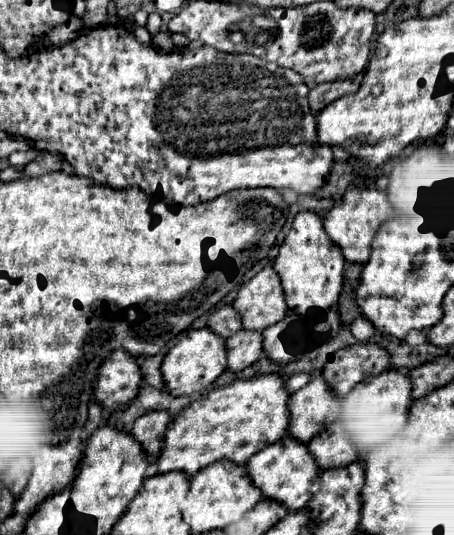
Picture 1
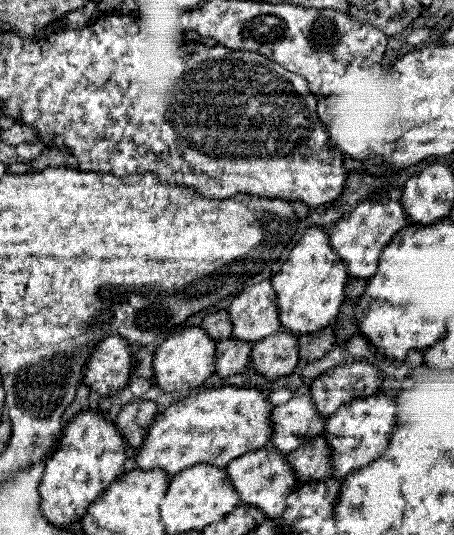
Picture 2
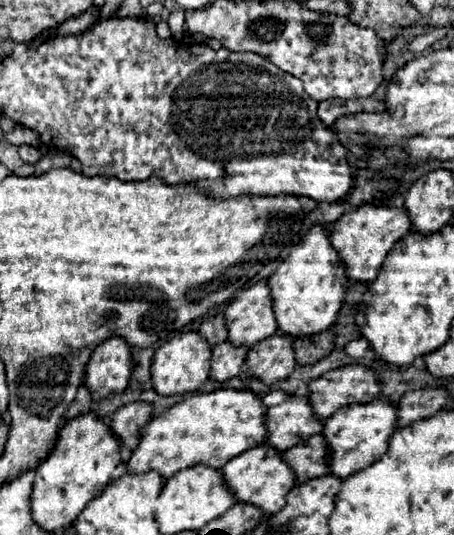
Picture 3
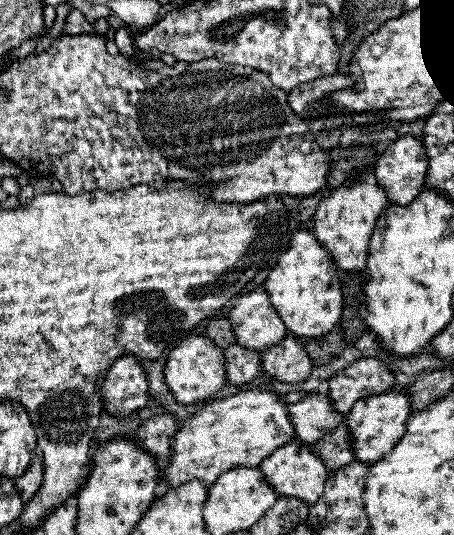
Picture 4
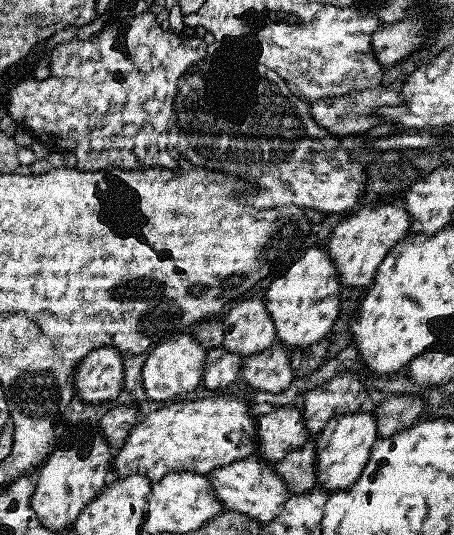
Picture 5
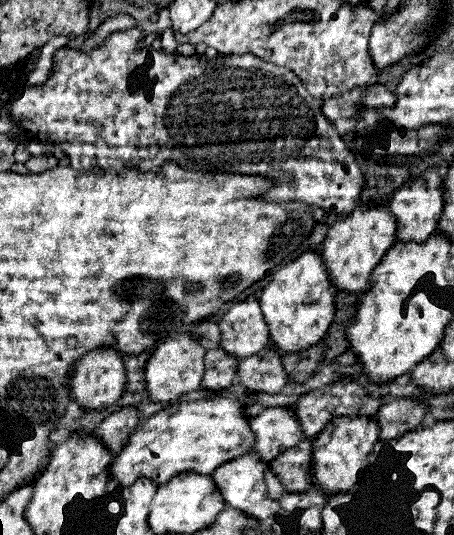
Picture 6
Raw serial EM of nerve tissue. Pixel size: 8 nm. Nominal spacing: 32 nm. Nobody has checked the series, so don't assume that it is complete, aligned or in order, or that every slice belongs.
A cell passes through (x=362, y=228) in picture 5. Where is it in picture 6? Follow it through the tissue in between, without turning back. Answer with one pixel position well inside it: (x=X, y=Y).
(x=355, y=245)

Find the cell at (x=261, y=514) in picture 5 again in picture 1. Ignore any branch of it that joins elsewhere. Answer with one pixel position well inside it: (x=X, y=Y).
(x=286, y=472)

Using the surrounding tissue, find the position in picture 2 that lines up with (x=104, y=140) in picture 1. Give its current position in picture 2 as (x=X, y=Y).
(x=115, y=131)

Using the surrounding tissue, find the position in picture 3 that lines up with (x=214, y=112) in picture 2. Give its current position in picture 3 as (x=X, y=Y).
(x=217, y=112)

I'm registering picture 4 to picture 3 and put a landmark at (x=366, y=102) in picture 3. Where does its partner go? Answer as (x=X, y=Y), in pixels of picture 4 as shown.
(x=329, y=82)

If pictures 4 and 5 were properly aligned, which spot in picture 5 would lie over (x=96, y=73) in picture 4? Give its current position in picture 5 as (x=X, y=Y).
(x=145, y=49)

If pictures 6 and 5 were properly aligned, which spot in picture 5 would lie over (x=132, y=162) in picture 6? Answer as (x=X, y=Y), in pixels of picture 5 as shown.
(x=143, y=155)

